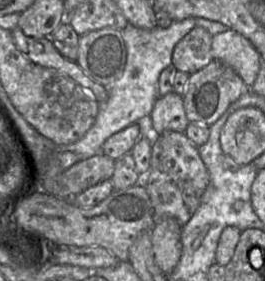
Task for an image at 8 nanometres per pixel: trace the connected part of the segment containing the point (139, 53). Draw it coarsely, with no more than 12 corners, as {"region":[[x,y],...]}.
{"region":[[195,18],[121,30],[122,75],[105,86],[95,122],[71,144],[79,160],[149,116],[160,73]]}

